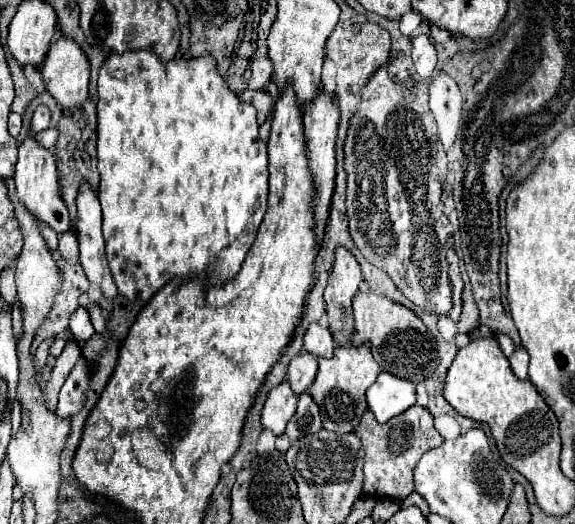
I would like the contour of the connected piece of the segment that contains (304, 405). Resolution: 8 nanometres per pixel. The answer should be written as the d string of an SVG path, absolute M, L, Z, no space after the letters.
M301 393L301 395L299 395L297 411L295 411L295 415L291 417L291 421L287 423L285 433L289 435L291 441L297 441L299 437L309 435L309 433L317 433L319 429L321 429L319 409L317 409L315 401L313 401L307 393Z

